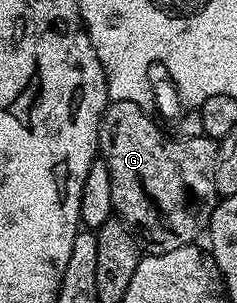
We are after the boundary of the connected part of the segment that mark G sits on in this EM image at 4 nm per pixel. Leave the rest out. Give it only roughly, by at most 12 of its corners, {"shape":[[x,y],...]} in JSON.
{"shape":[[108,101],[113,211],[156,247],[190,246],[217,205],[214,138],[166,138]]}

